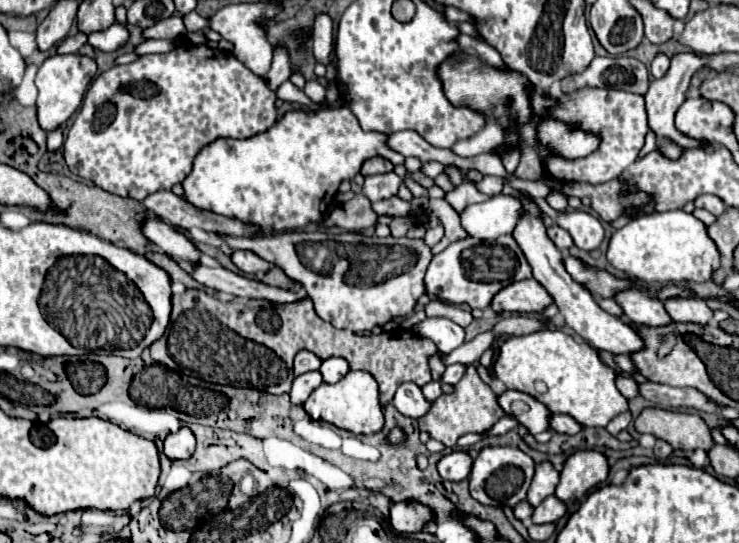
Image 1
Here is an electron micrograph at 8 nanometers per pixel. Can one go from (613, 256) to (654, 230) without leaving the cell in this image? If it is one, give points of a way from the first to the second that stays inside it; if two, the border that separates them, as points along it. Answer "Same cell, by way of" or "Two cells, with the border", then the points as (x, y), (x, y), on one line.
Same cell, by way of (634, 245)

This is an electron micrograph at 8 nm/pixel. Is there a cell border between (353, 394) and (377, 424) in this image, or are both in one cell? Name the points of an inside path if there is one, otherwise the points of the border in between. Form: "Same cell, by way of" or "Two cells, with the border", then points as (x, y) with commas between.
Same cell, by way of (361, 410)

